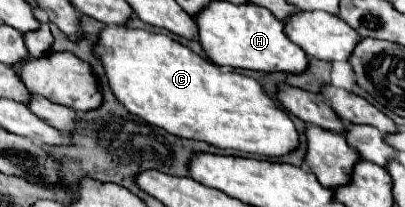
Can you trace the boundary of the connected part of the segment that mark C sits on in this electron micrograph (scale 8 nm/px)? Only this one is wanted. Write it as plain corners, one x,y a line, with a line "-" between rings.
106,26
100,34
96,54
104,64
110,88
116,98
138,118
150,122
152,126
164,128
174,136
266,158
282,158
300,146
298,130
288,112
282,110
282,106
270,98
254,78
238,72
224,72
218,64
194,54
190,48
172,40
168,34
154,34
128,26

